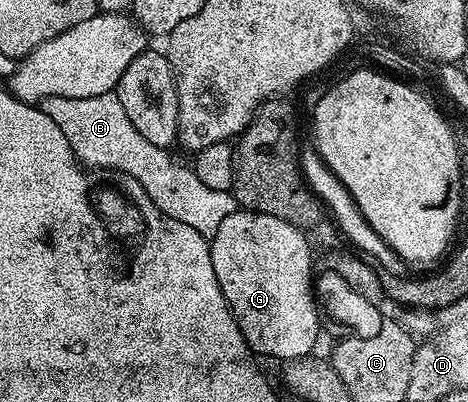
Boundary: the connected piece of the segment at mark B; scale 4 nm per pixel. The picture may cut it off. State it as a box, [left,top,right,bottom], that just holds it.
[42,92,238,238]

